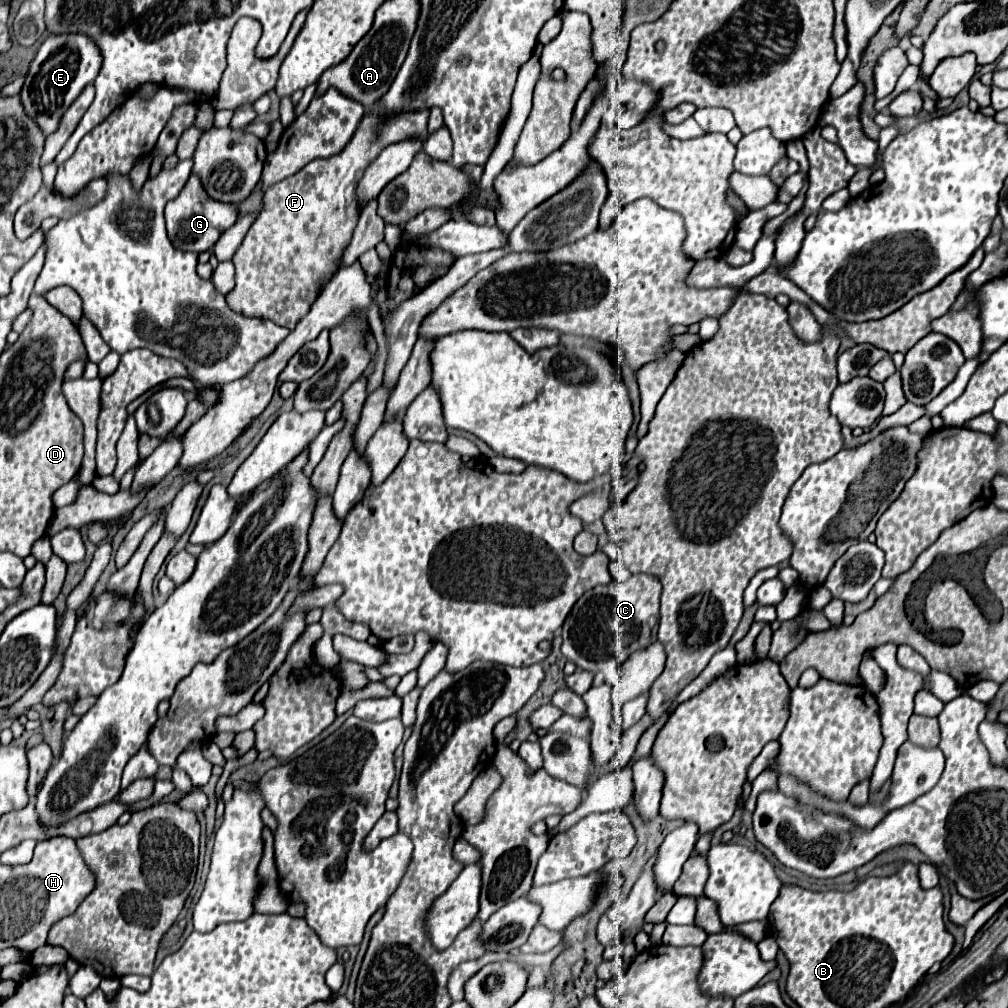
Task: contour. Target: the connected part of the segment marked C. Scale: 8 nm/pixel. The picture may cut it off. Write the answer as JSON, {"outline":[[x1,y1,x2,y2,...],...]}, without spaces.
{"outline":[[632,574,630,580,626,580,626,582,612,580,606,586,596,586,596,588,588,590,574,604,574,608,570,610,568,618,562,624,562,654,568,660,572,660,578,668,596,672,610,658,614,658,618,664,622,664,634,652,648,648,654,642,652,636,654,636,654,628,658,626,658,618,660,618,660,592,662,592,660,580,656,580,654,576,648,576,648,574]]}

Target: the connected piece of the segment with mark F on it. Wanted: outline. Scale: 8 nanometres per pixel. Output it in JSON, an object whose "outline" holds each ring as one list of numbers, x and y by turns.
{"outline":[[428,110,398,112,392,116,384,116,384,120,368,112,362,118,352,140,346,144,346,148,342,148,342,152,330,158,316,158,288,180,270,186,264,192,262,208,254,224,250,226,244,242,240,244,240,248,232,258,236,266,236,286,226,294,226,304,238,314,252,318,266,318,294,330,300,318,308,314,312,302,318,298,326,278,334,274,334,270,338,270,340,254,344,254,344,248,352,238,352,232,360,216,360,200,356,200,356,180,360,180,368,162,372,162,390,142,400,142,410,136,426,140,428,136,426,122,428,122]]}

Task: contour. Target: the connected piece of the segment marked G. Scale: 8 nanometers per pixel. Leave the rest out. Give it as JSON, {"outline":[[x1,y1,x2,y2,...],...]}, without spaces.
{"outline":[[192,174,190,180,186,182,186,186,182,188,180,196,176,200,168,202,168,206,166,206,166,230,168,230,168,238,172,240,172,244,178,250,204,252,204,250,212,248,216,244,216,240,220,238,220,234,236,222,236,214,238,214,236,206,212,200,204,192,198,176]]}

